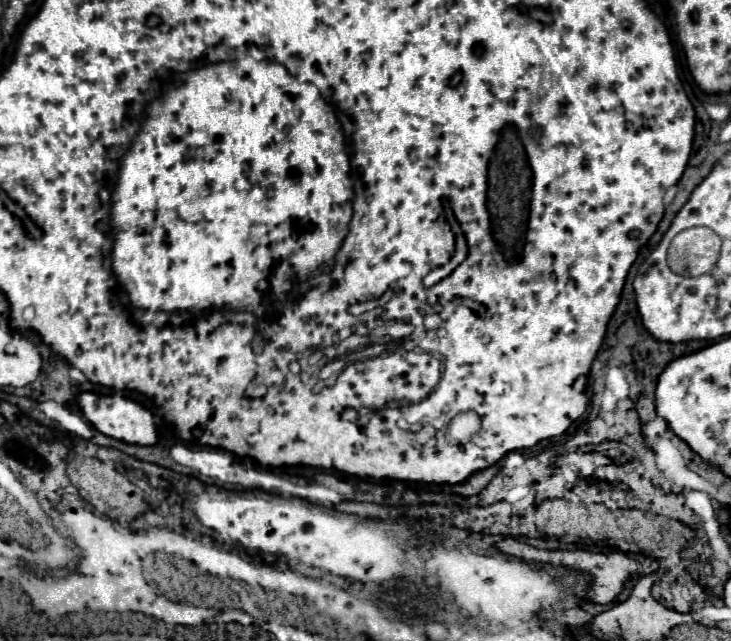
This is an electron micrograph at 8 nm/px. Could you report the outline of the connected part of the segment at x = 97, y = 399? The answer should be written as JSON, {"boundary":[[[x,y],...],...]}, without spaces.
{"boundary":[[[82,392],[78,396],[78,404],[82,408],[82,414],[86,420],[100,430],[102,434],[122,440],[126,444],[138,444],[138,446],[152,446],[158,440],[158,426],[156,426],[156,416],[144,408],[142,404],[122,396],[122,394],[92,394],[92,392]]]}

